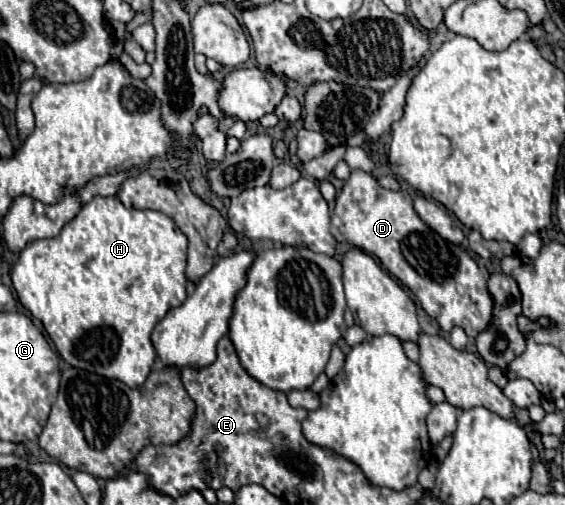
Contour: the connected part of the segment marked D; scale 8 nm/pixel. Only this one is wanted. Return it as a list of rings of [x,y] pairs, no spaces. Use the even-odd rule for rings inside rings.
[[[353,170],[337,196],[331,234],[339,242],[377,256],[393,276],[409,286],[423,310],[435,318],[445,332],[453,326],[461,326],[469,338],[475,338],[489,326],[493,300],[477,262],[463,248],[443,240],[417,216],[413,196],[407,190],[385,190],[367,172]]]

